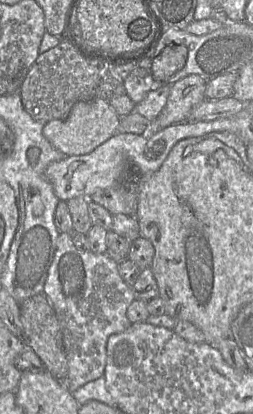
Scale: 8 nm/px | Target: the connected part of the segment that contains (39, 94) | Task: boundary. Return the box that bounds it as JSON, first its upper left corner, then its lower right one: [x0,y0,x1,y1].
[19,40,107,124]

